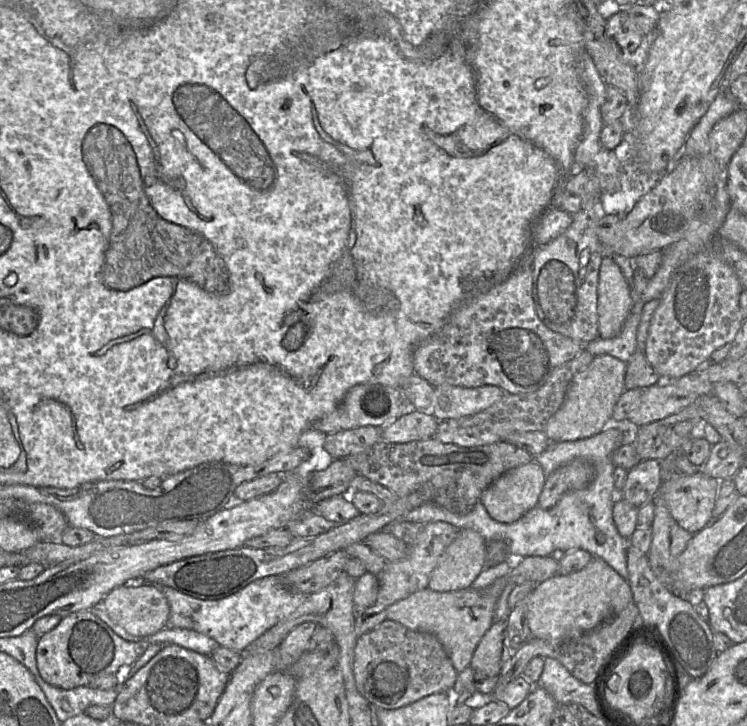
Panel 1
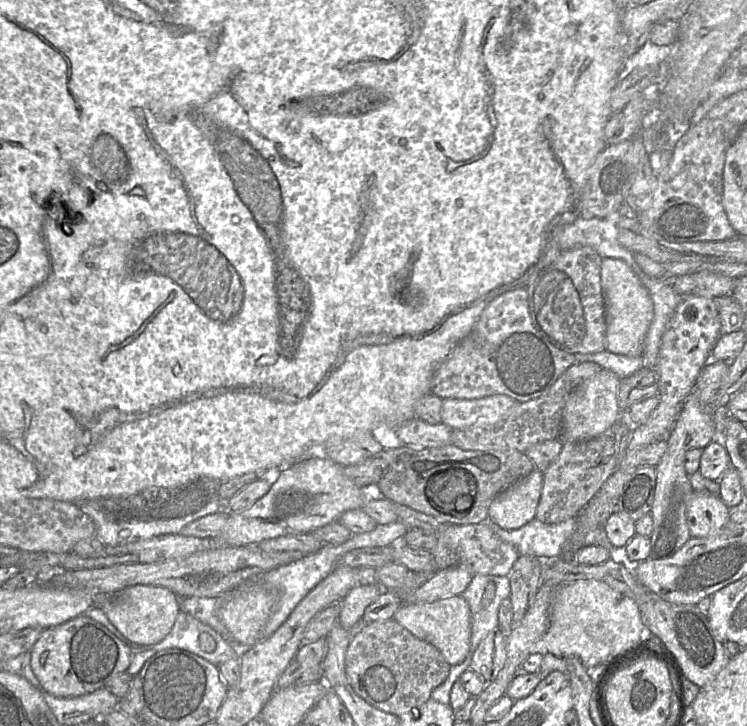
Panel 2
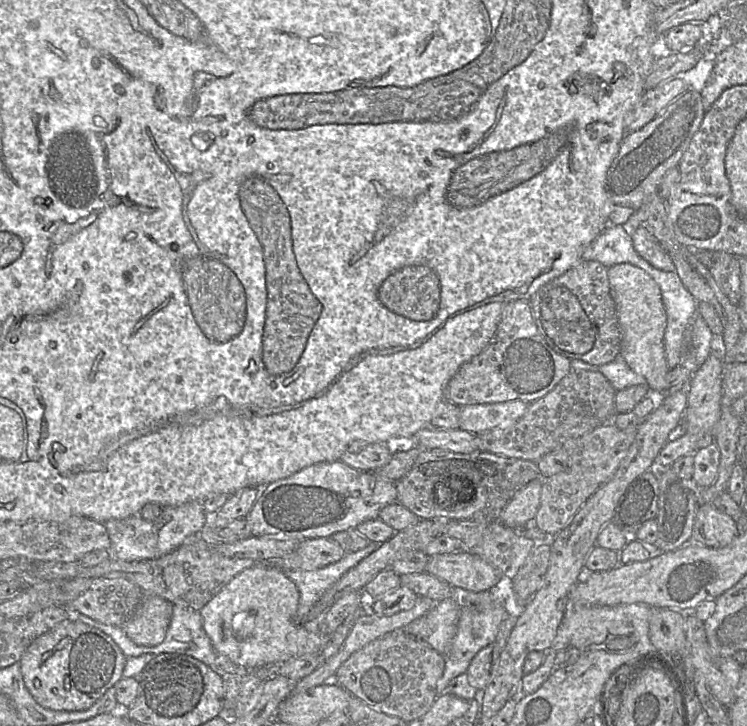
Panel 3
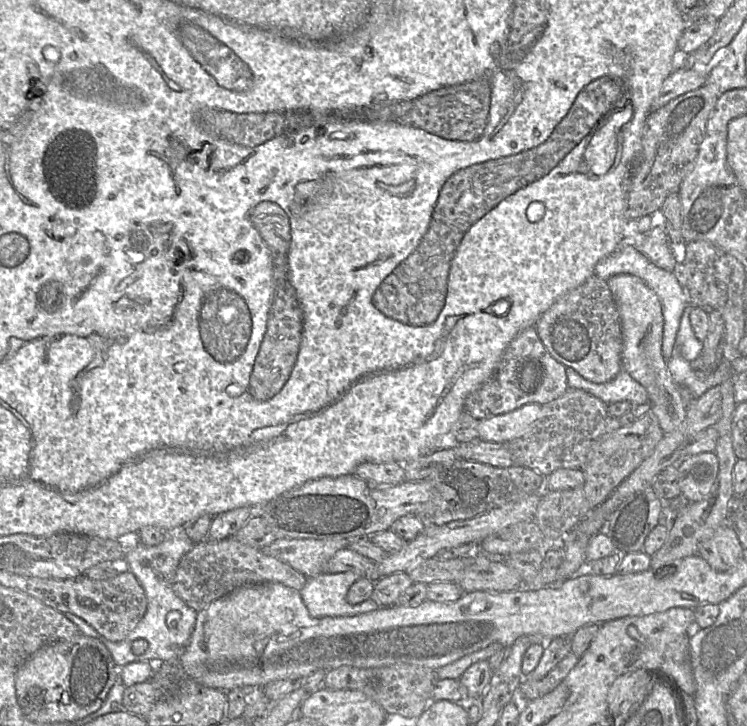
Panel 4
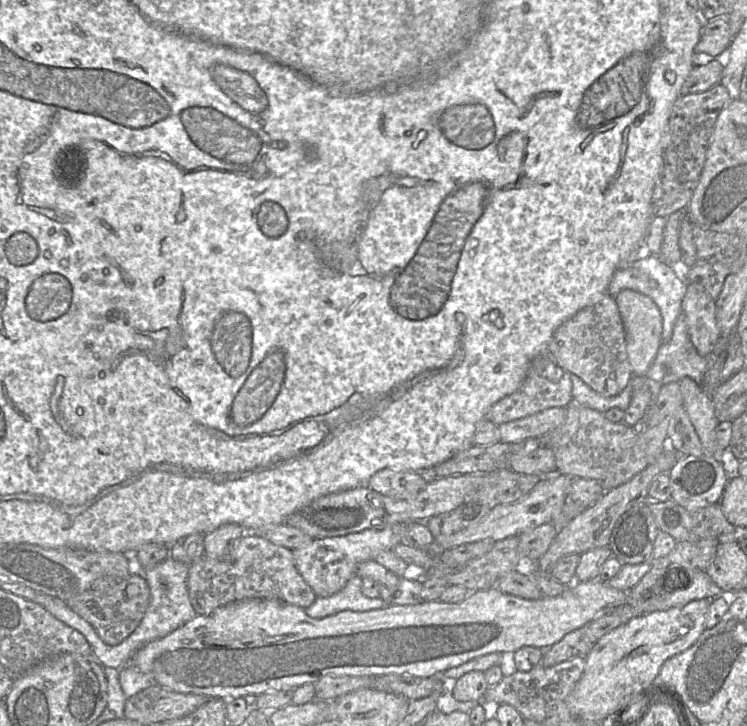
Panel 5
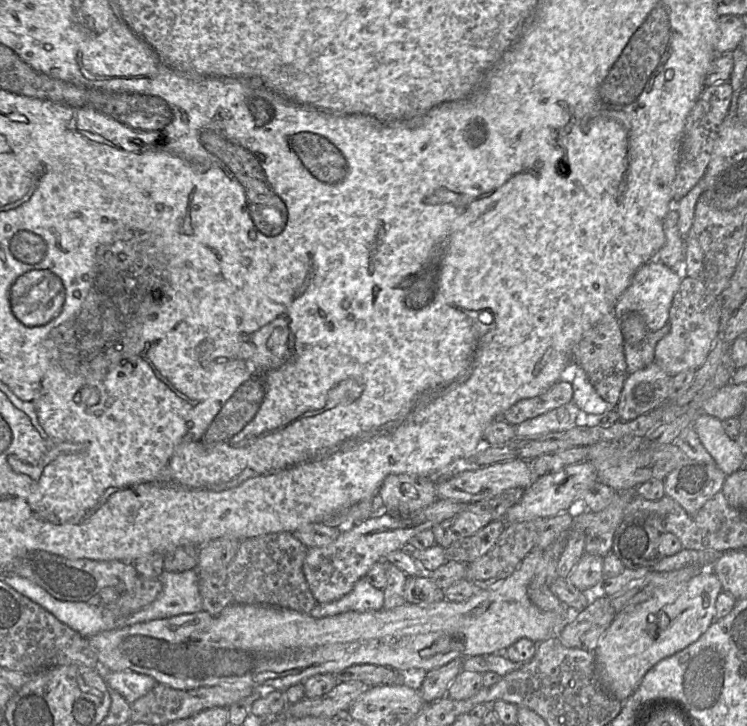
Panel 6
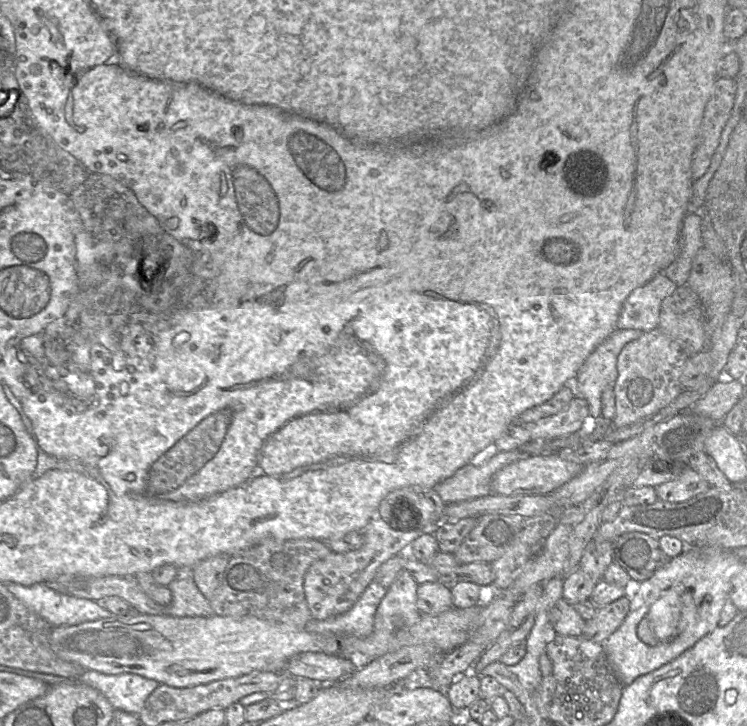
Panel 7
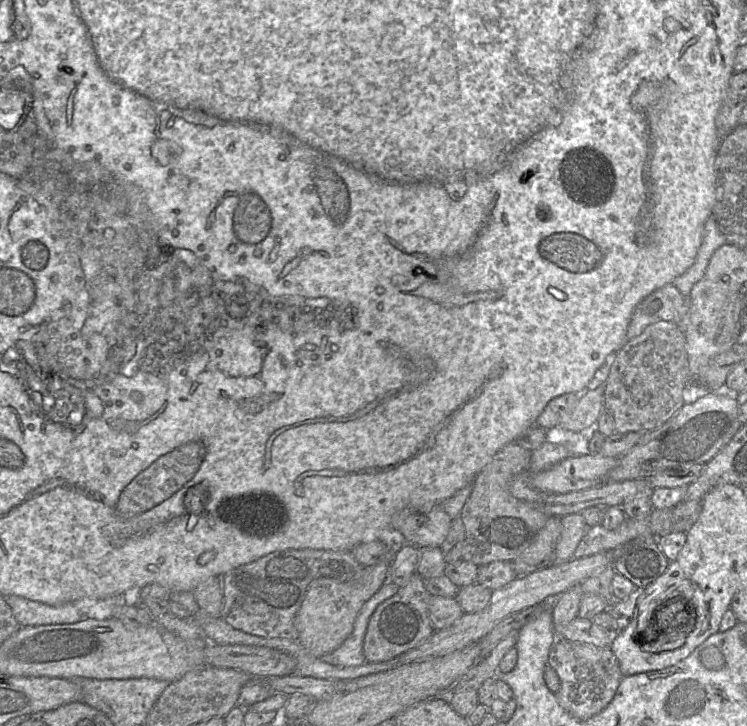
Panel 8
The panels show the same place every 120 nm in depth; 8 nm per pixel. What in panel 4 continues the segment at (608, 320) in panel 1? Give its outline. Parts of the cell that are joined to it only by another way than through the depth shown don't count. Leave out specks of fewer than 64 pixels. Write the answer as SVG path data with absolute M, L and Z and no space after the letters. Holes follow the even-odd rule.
M614 275L608 279L608 286L622 326L622 368L648 391L649 402L663 432L672 432L686 417L686 403L662 353L664 318L661 302L655 292L637 276Z

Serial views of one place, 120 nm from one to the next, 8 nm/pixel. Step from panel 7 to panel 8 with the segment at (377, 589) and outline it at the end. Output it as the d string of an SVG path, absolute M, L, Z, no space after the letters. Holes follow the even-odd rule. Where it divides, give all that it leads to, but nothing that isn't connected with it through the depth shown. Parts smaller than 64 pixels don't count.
M387 582L363 605L350 636L333 652L320 659L333 666L355 667L366 662L363 653L363 641L369 620L376 608L399 591L399 586Z

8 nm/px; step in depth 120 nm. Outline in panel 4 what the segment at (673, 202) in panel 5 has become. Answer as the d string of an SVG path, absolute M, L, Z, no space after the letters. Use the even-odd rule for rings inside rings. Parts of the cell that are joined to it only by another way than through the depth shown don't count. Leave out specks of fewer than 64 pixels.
M704 85L650 113L644 127L642 148L631 161L626 178L628 221L647 215L661 219L660 210L665 199L680 190L683 180L694 168L708 119L721 95L715 86Z

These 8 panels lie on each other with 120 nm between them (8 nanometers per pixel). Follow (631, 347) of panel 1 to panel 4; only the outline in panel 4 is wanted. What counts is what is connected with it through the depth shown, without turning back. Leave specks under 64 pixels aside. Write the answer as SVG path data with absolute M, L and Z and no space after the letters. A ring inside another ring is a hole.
M566 367L566 375L569 388L584 390L607 405L618 401L629 401L633 406L637 406L649 401L646 388L624 368L613 380L602 384L586 380L570 367Z

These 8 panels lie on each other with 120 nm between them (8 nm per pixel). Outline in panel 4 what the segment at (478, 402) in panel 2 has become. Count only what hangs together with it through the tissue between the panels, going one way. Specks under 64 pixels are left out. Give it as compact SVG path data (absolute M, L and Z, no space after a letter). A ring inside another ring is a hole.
M525 404L511 412L480 419L477 426L479 438L484 441L505 443L522 436L539 417L540 404Z

